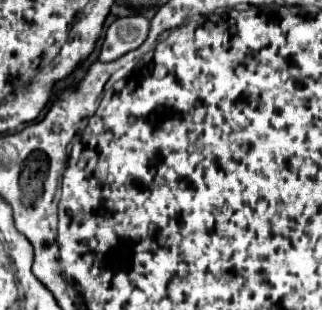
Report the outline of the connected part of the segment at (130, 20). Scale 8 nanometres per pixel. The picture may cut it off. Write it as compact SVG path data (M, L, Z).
M144 16L118 18L108 28L108 34L106 34L106 40L104 40L104 46L98 58L102 62L112 62L124 56L126 52L142 46L148 30L150 30L150 20Z

